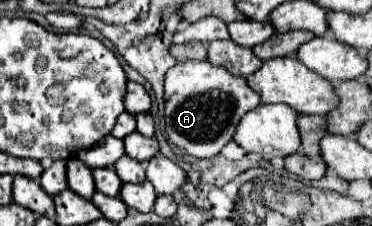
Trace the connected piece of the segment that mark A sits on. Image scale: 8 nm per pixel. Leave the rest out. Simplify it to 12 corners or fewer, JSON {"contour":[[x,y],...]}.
{"contour":[[209,61],[165,73],[165,131],[215,157],[261,103]]}

